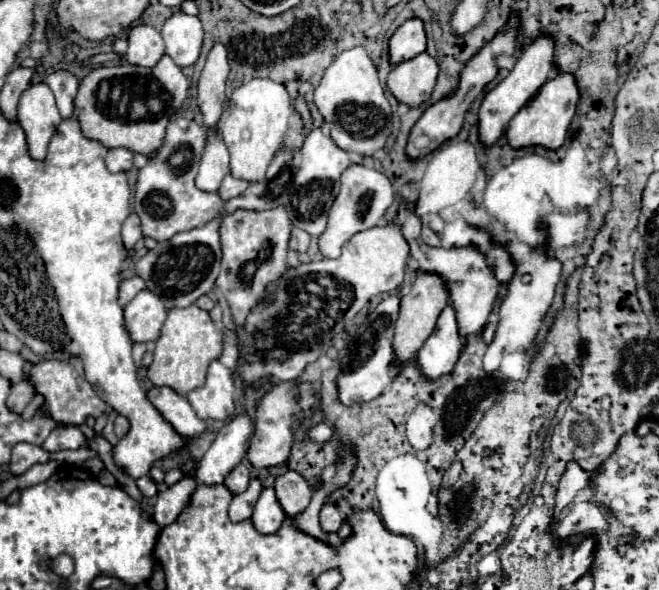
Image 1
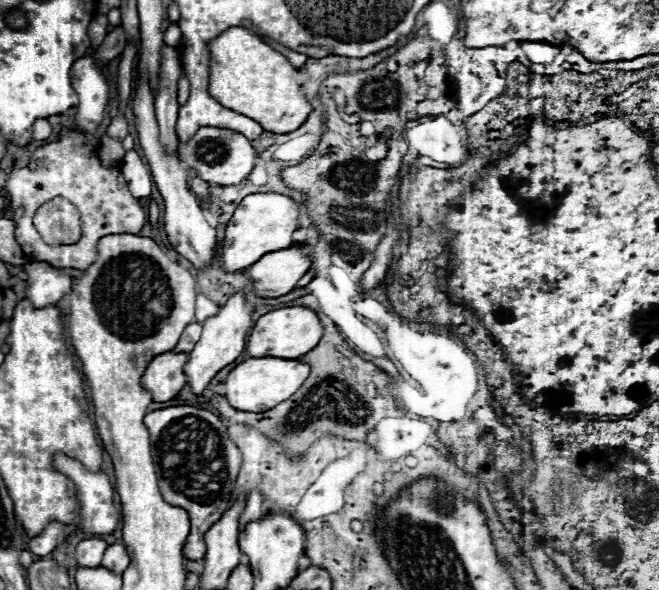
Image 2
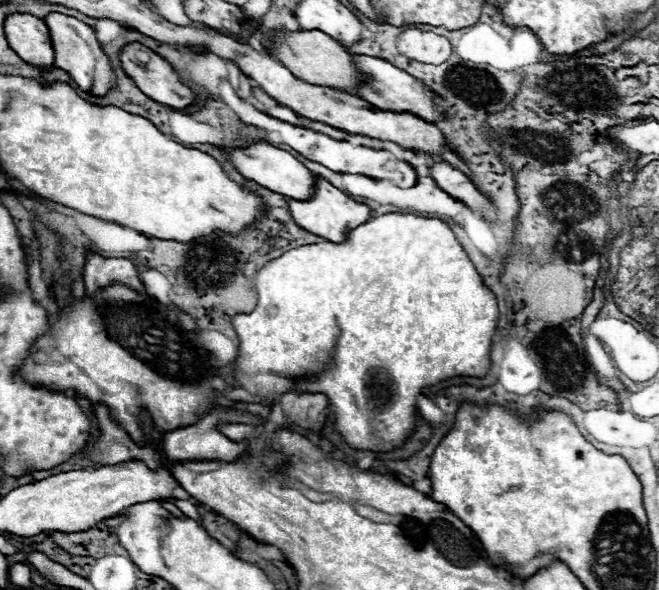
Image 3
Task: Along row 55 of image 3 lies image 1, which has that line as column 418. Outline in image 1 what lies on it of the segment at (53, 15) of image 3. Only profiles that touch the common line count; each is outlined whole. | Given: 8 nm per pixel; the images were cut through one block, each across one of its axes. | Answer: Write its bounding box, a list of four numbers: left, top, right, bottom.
[386,52,438,106]

